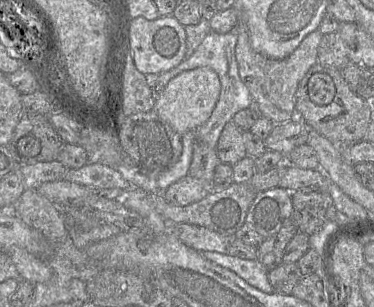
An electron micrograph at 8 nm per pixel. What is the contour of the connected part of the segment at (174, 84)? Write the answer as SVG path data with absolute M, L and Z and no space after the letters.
M208 67L184 71L156 94L155 111L177 133L183 135L203 125L211 116L219 99L221 83L217 73Z

